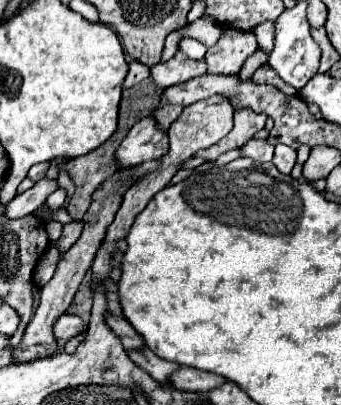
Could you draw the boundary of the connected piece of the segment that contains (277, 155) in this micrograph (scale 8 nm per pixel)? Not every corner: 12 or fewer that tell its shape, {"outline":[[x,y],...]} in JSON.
{"outline":[[285,144],[274,147],[273,164],[289,175],[297,151]]}

